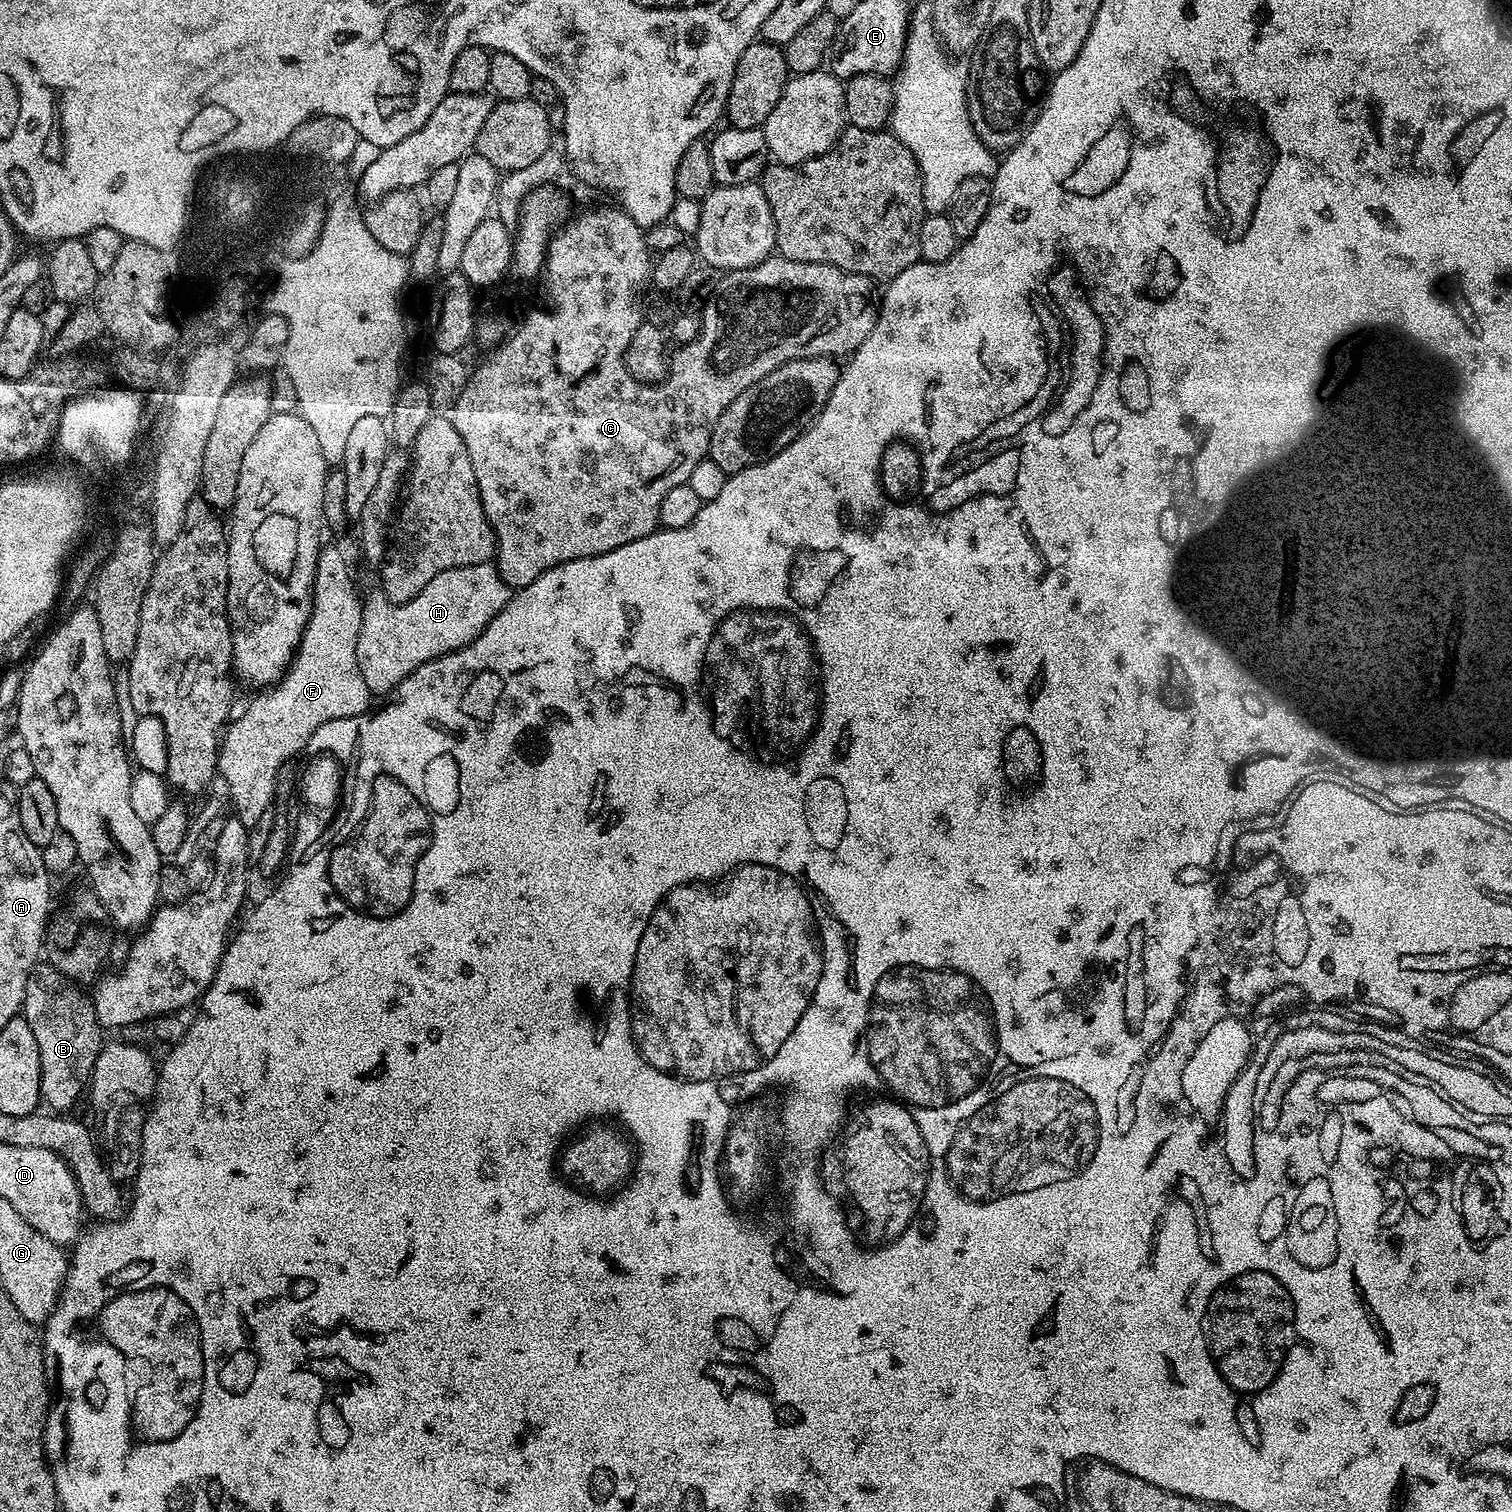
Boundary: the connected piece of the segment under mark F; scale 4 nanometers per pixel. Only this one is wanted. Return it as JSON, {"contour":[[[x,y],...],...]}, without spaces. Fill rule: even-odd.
{"contour":[[[334,546],[321,547],[312,583],[312,613],[288,671],[274,686],[256,694],[249,702],[248,709],[237,720],[235,717],[223,733],[219,752],[228,752],[228,772],[244,772],[244,768],[236,768],[236,760],[244,756],[244,760],[252,764],[248,772],[260,772],[260,776],[268,772],[268,784],[277,784],[281,775],[280,767],[295,752],[303,750],[304,743],[312,740],[318,726],[338,718],[363,717],[369,711],[370,693],[366,678],[362,678],[362,670],[358,670],[358,630],[362,626],[364,610],[361,599],[352,594],[352,580],[348,577],[348,568],[349,561],[344,560]]]}

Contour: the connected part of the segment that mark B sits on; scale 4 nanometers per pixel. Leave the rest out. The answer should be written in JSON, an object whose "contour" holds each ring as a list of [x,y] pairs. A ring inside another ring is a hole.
{"contour":[[[47,962],[37,963],[26,982],[22,1015],[26,1022],[30,1022],[30,1031],[34,1033],[34,1039],[38,1042],[38,1062],[42,1062],[40,1098],[43,1107],[56,1114],[67,1113],[67,1108],[80,1095],[82,1097],[85,1095],[86,1085],[92,1074],[92,1067],[95,1066],[95,1060],[98,1058],[102,1047],[100,1017],[96,1015],[89,993],[83,992],[80,988],[83,987],[77,981],[72,980],[66,974],[62,974]]]}

